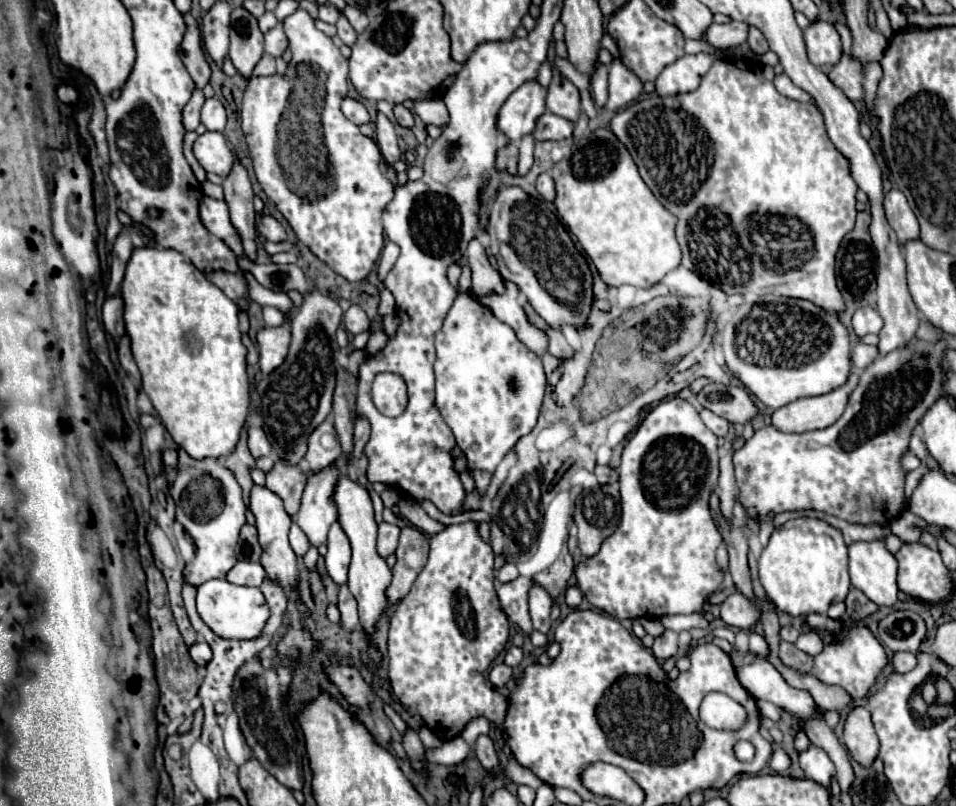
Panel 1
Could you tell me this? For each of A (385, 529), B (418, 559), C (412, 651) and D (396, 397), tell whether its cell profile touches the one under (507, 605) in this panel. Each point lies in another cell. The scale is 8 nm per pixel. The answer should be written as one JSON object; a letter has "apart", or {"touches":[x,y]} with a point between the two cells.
{"A":"apart","B":"apart","C":{"touches":[500,605]},"D":"apart"}

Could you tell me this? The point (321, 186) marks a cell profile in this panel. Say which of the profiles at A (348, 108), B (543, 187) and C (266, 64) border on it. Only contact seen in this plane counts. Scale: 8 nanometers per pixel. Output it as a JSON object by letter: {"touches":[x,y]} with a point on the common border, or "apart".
{"A":{"touches":[344,114]},"B":"apart","C":{"touches":[263,75]}}

